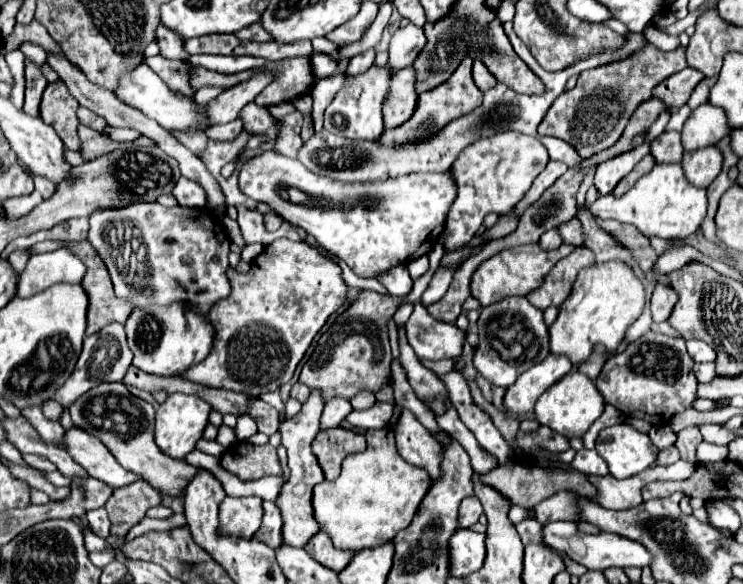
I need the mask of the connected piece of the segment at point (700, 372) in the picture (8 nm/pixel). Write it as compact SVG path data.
M711 362L711 364L697 364L695 366L695 376L697 376L697 380L707 380L707 382L711 382L717 374L715 374L715 364Z

